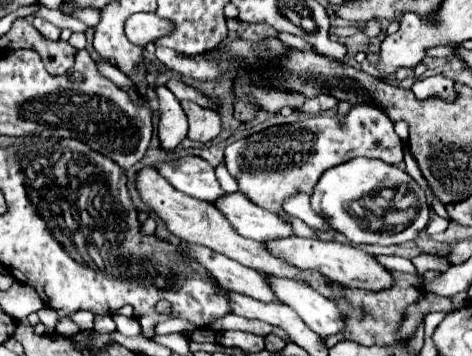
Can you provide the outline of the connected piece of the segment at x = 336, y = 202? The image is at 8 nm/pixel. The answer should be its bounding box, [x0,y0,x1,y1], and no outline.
[311,157,429,245]

